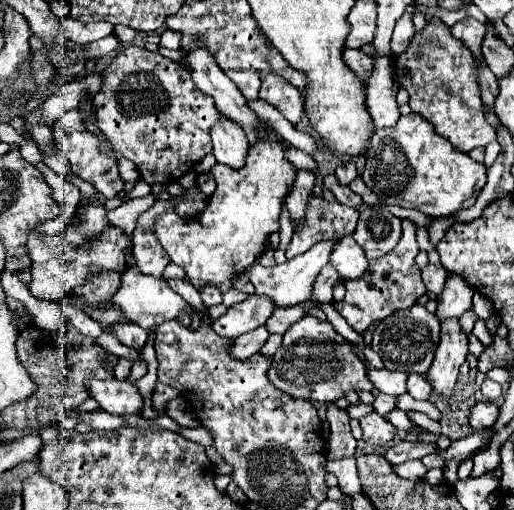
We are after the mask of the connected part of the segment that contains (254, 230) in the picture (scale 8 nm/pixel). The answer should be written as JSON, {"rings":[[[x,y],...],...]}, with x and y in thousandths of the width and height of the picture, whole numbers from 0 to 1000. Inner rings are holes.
{"rings":[[[521,253],[521,284],[498,284],[498,292],[482,296],[479,324],[467,335],[444,331],[436,324],[416,324],[412,343],[420,351],[420,375],[405,390],[405,406],[389,425],[358,427],[350,425],[339,410],[327,410],[311,418],[300,433],[300,457],[319,484],[319,492],[331,500],[335,516],[358,524],[362,531],[362,551],[374,555],[381,567],[393,567],[397,559],[420,559],[432,575],[451,567],[451,543],[463,535],[475,535],[498,504],[518,488],[521,465],[545,449],[541,425],[545,425],[545,406],[553,398],[553,386],[560,382],[560,371],[572,355],[576,327],[564,324],[553,312],[553,288],[545,284],[545,269]],[[375,433],[385,433],[383,441],[372,441]]]}

